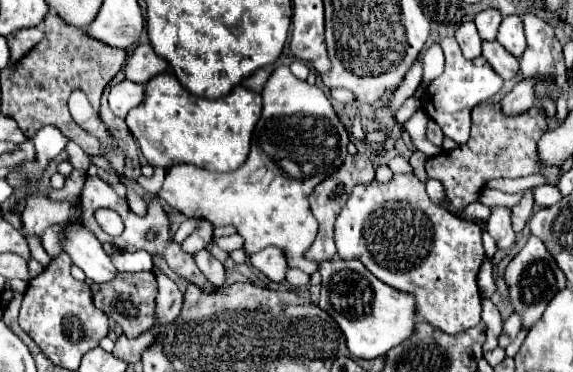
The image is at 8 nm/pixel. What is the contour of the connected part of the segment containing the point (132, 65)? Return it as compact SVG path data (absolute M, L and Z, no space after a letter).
M139 44L133 54L127 60L127 68L125 68L125 76L131 82L139 82L145 84L147 80L151 80L153 76L165 72L169 68L169 64L165 62L165 58L157 56L151 44Z

